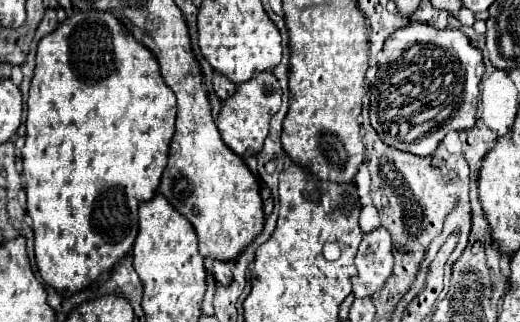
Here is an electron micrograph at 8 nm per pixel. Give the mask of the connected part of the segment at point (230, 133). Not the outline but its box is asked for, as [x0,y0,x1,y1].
[217,71,281,159]

